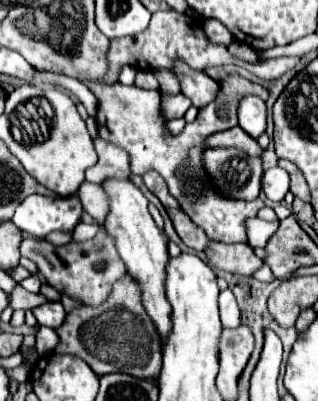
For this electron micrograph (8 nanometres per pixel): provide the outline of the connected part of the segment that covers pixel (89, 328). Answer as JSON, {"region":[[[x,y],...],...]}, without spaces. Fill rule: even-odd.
{"region":[[[123,275],[111,289],[109,299],[97,307],[93,305],[77,305],[71,313],[67,313],[65,323],[57,329],[59,345],[55,347],[55,353],[69,353],[81,357],[97,375],[105,373],[127,373],[133,377],[143,379],[157,379],[161,373],[161,337],[157,333],[155,323],[147,315],[145,307],[141,305],[141,287],[131,275]]]}

